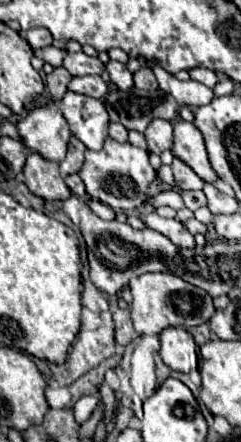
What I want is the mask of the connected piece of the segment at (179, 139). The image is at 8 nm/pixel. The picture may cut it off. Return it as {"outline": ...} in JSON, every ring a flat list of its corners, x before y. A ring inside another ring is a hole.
{"outline":[[174,122,174,148,172,154,188,164,202,180,212,182,216,174,208,162,204,138,192,122]]}

